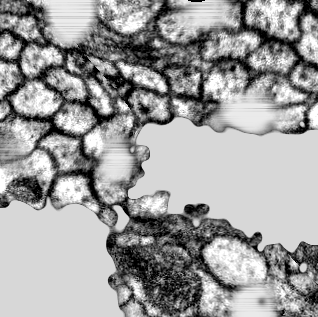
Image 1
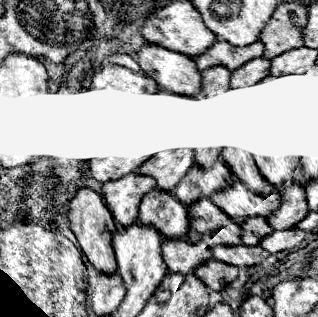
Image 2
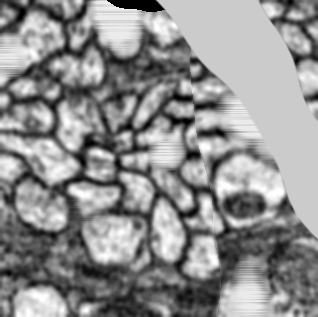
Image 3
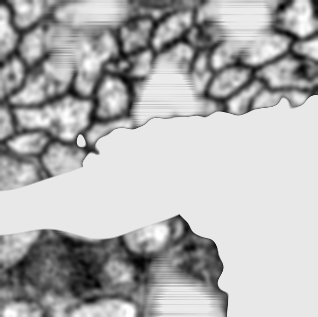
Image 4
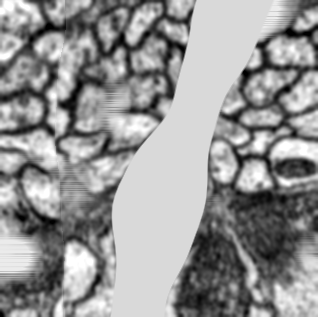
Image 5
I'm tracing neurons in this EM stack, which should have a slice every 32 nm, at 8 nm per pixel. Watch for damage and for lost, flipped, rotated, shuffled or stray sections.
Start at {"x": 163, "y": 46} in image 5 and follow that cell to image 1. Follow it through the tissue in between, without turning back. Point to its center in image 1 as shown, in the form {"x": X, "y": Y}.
{"x": 149, "y": 107}

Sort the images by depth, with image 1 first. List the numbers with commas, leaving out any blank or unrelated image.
1, 4, 2, 3, 5

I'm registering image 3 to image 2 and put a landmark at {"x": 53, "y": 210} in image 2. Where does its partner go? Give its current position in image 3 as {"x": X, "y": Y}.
{"x": 17, "y": 237}

